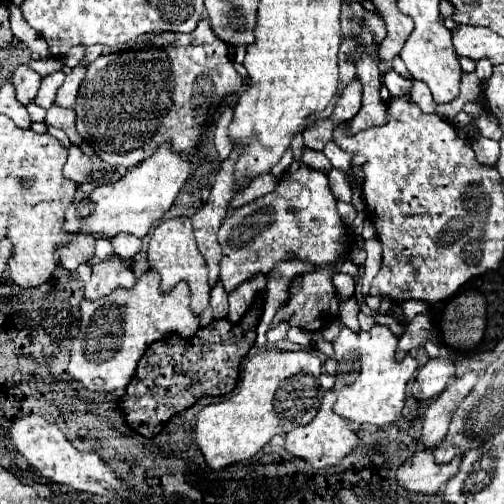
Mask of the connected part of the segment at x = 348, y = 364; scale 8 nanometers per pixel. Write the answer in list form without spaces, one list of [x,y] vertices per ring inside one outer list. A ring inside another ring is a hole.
[[[340,324],[340,336],[334,342],[334,358],[326,360],[326,374],[336,378],[336,404],[334,412],[356,424],[384,426],[396,420],[406,404],[406,384],[414,378],[418,360],[406,356],[402,362],[396,360],[398,338],[386,326],[372,326],[368,332],[348,332]]]

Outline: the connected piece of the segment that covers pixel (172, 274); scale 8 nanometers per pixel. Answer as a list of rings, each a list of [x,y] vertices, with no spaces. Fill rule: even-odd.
[[[184,216],[162,220],[154,230],[148,244],[148,262],[154,272],[160,274],[160,292],[168,294],[178,282],[186,282],[190,286],[190,310],[194,316],[200,316],[208,308],[210,288],[208,288],[208,272],[204,268],[204,258],[196,248],[196,240],[192,236],[192,222]]]

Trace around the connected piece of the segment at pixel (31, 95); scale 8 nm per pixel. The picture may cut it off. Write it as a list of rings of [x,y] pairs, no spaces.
[[[18,66],[14,76],[12,76],[12,84],[14,84],[14,90],[16,90],[16,100],[20,100],[20,104],[28,106],[36,98],[36,92],[40,88],[40,80],[42,80],[42,76],[38,72],[34,72],[32,68]]]

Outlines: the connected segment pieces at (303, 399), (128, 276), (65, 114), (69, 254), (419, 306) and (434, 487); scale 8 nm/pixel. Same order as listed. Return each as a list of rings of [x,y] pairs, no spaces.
[[[264,350],[248,360],[240,372],[240,382],[232,394],[224,398],[224,402],[210,404],[202,408],[196,420],[196,442],[206,458],[206,464],[212,470],[222,470],[232,464],[240,464],[256,456],[276,434],[288,434],[296,426],[306,426],[314,420],[320,400],[324,392],[320,390],[318,376],[322,374],[322,362],[312,352],[278,352],[278,350]]]
[[[112,258],[108,262],[100,262],[92,266],[92,276],[86,282],[84,298],[86,300],[98,300],[114,292],[116,288],[132,288],[136,284],[136,278],[130,268],[126,268],[120,258]]]
[[[52,104],[48,108],[48,112],[46,112],[46,124],[54,126],[54,128],[62,128],[68,134],[72,146],[80,146],[82,144],[82,138],[76,132],[76,114],[74,114],[74,110],[56,108],[56,104]]]
[[[88,234],[72,236],[72,242],[64,248],[58,248],[56,252],[60,266],[64,266],[70,272],[76,272],[80,264],[86,264],[94,258],[94,238]]]
[[[408,300],[408,302],[402,302],[400,308],[404,310],[406,316],[418,316],[422,312],[428,310],[428,304],[426,302],[416,302],[416,300]]]
[[[420,450],[408,458],[396,472],[396,482],[412,494],[436,494],[456,472],[460,460],[436,464],[432,450]]]

